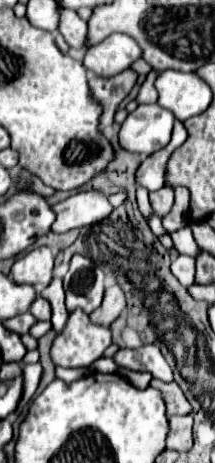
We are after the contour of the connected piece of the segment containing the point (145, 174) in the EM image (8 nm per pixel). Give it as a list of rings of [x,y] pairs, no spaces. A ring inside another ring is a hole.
[[[176,120],[176,122],[174,122],[174,138],[172,138],[162,150],[158,150],[158,152],[150,154],[146,160],[142,160],[142,164],[138,166],[138,170],[136,170],[136,174],[134,174],[136,186],[146,188],[148,192],[160,190],[160,188],[164,186],[164,176],[162,176],[162,172],[164,172],[166,160],[170,158],[170,154],[172,154],[178,146],[184,144],[186,136],[188,136],[188,134],[186,134],[184,124],[182,124],[180,120]]]

